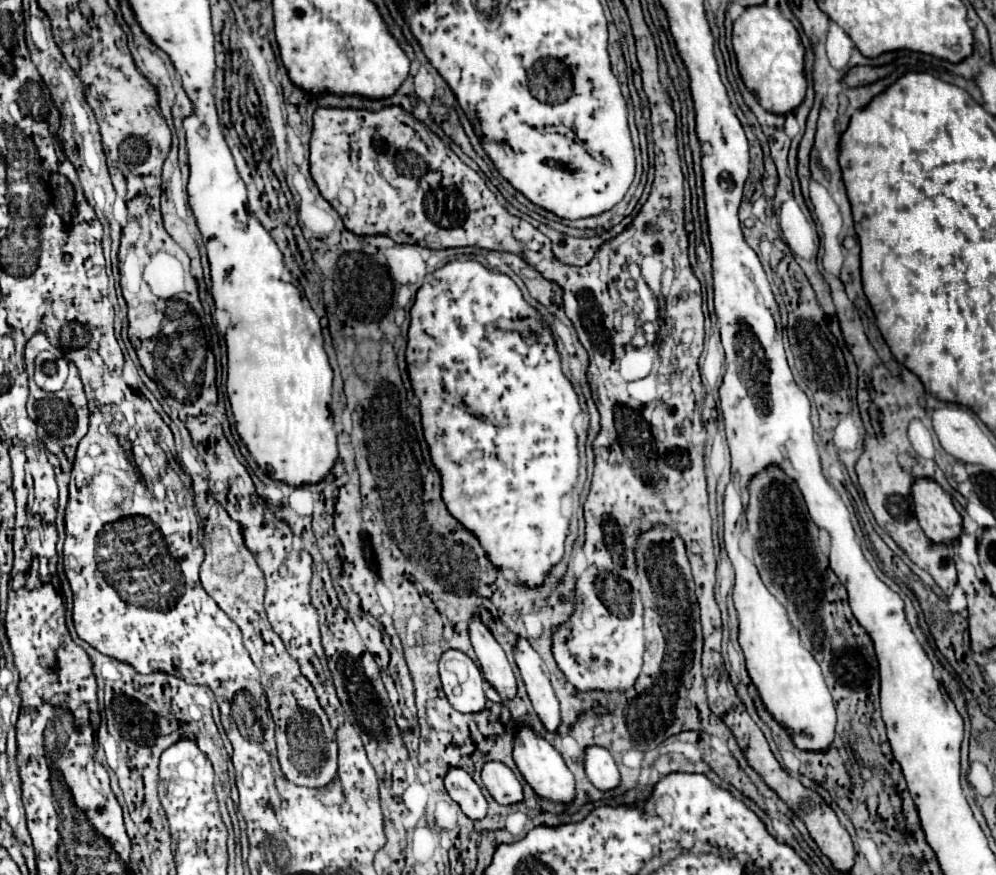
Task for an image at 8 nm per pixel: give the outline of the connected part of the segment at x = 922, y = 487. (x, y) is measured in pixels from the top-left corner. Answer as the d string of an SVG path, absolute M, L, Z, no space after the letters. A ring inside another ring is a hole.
M919 479L913 485L915 513L921 529L933 543L953 545L963 533L963 519L951 497L929 479Z

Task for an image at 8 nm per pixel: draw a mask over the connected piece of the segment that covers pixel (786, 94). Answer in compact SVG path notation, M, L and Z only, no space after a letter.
M767 5L747 7L733 23L733 49L743 83L757 97L763 109L785 115L795 111L805 101L805 49L801 45L799 31L781 15L779 9Z

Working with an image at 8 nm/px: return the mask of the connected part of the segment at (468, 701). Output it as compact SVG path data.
M447 649L439 661L439 675L449 703L461 713L485 707L485 683L473 659L457 649Z

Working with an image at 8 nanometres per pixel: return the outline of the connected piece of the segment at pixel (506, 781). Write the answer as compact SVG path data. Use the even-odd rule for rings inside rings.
M489 761L485 763L483 771L483 785L493 795L493 799L501 805L511 805L523 799L523 787L515 773L501 761Z

